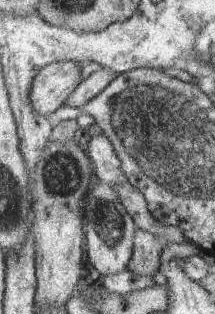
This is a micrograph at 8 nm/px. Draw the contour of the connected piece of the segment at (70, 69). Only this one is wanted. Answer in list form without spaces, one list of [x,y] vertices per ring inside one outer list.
[[[56,61],[46,66],[32,84],[30,97],[34,110],[47,117],[67,104],[82,82],[82,67],[83,63],[75,61]]]

